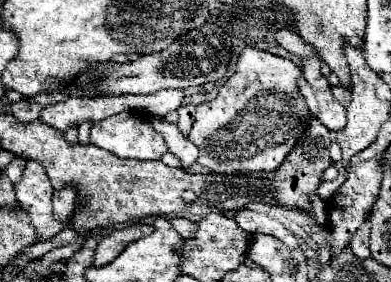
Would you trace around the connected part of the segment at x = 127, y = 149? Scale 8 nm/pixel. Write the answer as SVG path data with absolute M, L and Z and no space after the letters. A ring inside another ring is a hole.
M125 111L93 123L91 145L107 149L125 159L161 159L167 153L163 137L143 123L141 113Z

